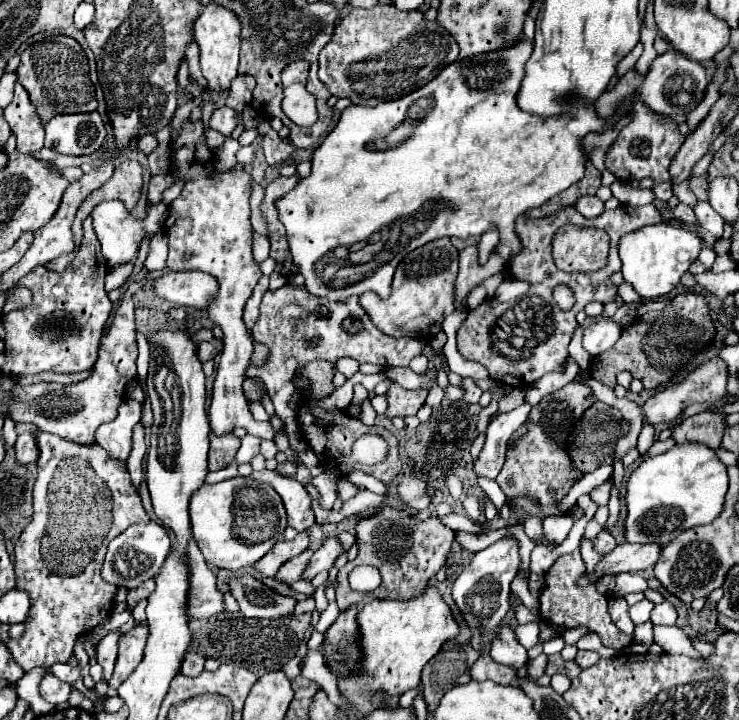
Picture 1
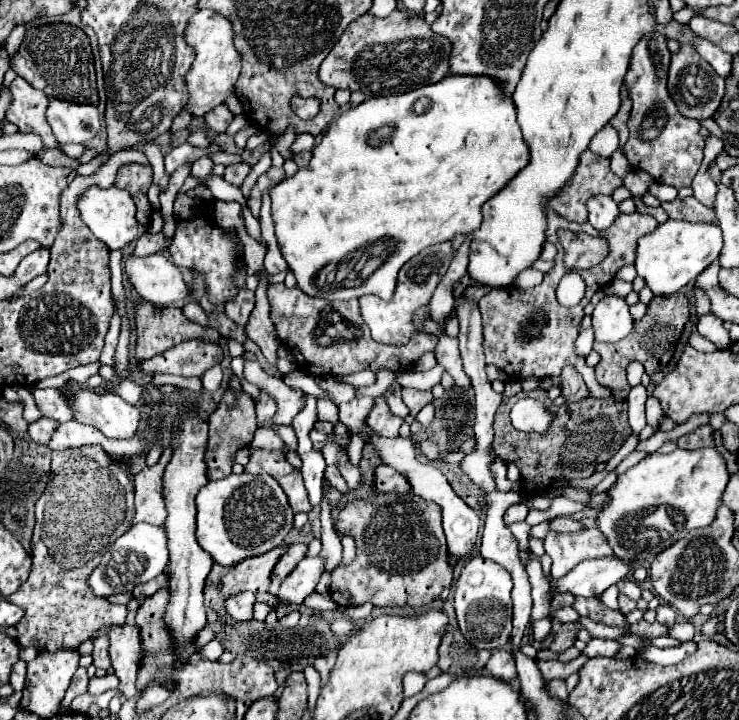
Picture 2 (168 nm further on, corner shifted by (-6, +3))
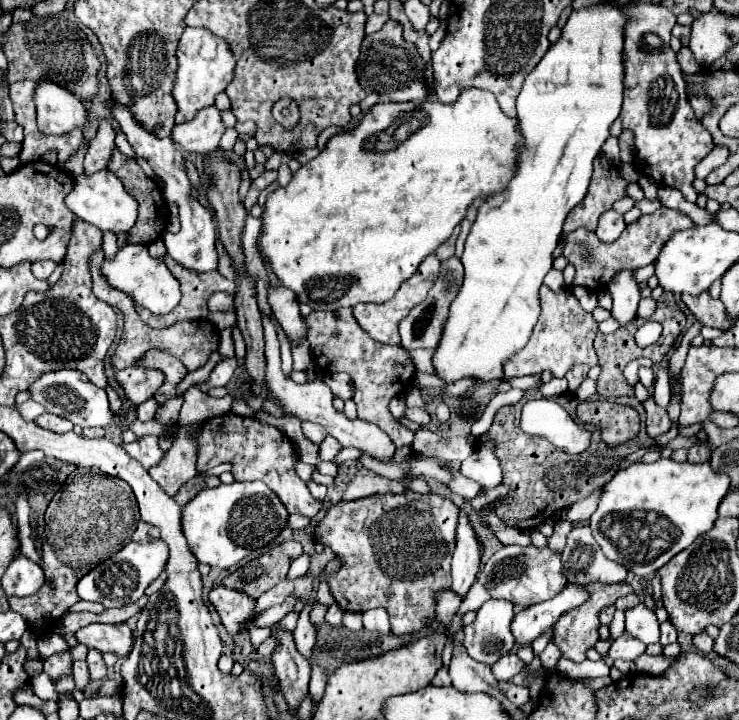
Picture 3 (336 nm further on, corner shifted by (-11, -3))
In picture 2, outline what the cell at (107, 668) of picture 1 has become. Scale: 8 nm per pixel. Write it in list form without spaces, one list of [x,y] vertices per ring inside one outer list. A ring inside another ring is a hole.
[[[99,635],[93,639],[93,665],[97,669],[109,669],[111,657],[109,657],[109,639],[107,635]]]

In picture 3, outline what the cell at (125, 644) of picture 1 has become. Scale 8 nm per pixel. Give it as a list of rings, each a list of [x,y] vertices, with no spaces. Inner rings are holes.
[[[92,623],[78,629],[74,637],[78,639],[78,643],[84,643],[86,647],[94,647],[100,653],[116,653],[118,657],[126,657],[132,649],[132,631],[126,623]]]

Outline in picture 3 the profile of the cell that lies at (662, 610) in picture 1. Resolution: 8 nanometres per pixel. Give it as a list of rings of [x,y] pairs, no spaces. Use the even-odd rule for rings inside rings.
[[[670,621],[660,623],[660,631],[662,631],[662,635],[660,635],[660,643],[662,645],[668,645],[668,643],[674,643],[676,641],[676,629],[672,627]]]

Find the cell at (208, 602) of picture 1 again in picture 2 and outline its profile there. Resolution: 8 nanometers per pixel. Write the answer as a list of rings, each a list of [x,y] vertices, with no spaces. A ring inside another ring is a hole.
[[[237,593],[225,599],[225,611],[235,617],[237,621],[247,621],[253,617],[253,603],[255,595],[253,593]]]

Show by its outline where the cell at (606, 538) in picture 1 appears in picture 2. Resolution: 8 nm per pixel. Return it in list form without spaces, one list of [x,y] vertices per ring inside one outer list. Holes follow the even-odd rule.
[[[585,529],[569,535],[549,531],[545,537],[545,551],[553,559],[551,581],[565,577],[575,567],[575,561],[597,559],[613,553],[607,537],[599,529]]]

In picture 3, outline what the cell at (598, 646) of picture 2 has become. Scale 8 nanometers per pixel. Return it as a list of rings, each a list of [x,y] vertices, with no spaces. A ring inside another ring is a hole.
[[[624,631],[618,639],[612,641],[612,647],[610,647],[608,655],[610,655],[612,661],[614,659],[636,659],[644,653],[644,649],[646,649],[646,645],[642,641],[634,639],[630,633]]]

